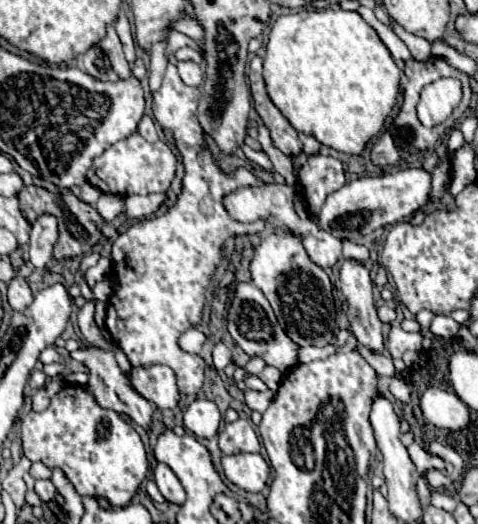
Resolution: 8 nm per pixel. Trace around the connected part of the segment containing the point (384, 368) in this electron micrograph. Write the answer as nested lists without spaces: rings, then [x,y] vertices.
[[[358,347],[358,351],[362,353],[362,357],[366,357],[366,361],[376,369],[378,375],[388,375],[388,377],[398,375],[396,367],[392,365],[390,355],[386,357],[386,355],[378,355],[378,353],[368,353],[368,349],[364,349],[364,347]]]

